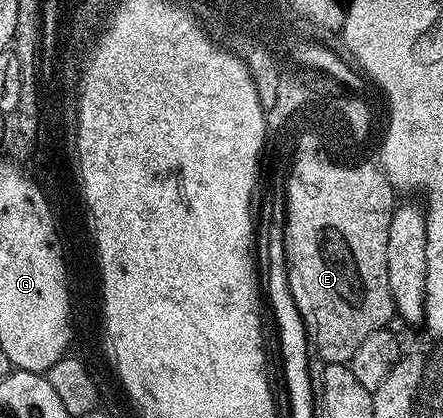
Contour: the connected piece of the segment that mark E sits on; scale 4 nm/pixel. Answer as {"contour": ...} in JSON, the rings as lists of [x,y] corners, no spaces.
{"contour":[[[305,137],[301,141],[300,156],[291,157],[293,170],[285,181],[285,251],[286,267],[289,269],[289,281],[291,295],[295,298],[299,315],[302,316],[306,325],[306,335],[314,354],[322,357],[325,365],[344,365],[352,362],[355,351],[359,351],[359,343],[371,335],[371,331],[379,331],[390,324],[389,320],[394,320],[395,310],[391,299],[391,287],[387,283],[387,231],[391,227],[393,210],[395,208],[395,191],[386,188],[385,181],[379,176],[379,171],[372,163],[364,163],[359,169],[341,169],[330,165],[330,160],[323,159],[318,152],[317,141]]]}

